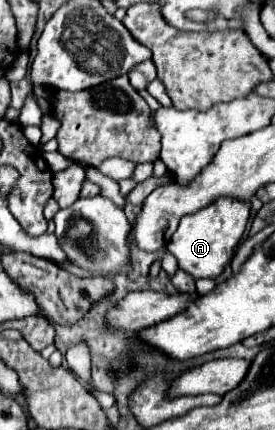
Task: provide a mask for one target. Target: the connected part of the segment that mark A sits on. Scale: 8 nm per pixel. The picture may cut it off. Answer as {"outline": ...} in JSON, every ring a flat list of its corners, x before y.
{"outline":[[219,198,211,206,199,210,197,214,183,216,179,222,177,232,173,234,171,242,167,244,167,250,177,258,179,268,191,274,195,280,199,278,217,278,223,274,225,266,235,254,235,248,241,242,241,236,247,228,249,220,249,202,231,200,231,198]]}

